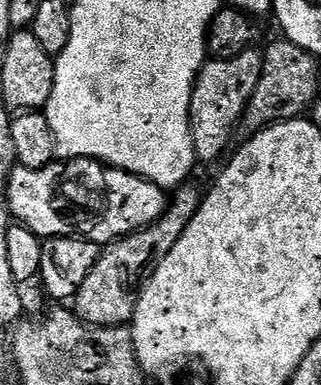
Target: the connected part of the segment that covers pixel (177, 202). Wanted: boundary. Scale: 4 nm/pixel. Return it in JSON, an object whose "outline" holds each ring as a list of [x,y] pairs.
{"outline":[[[185,184],[173,193],[176,194],[173,198],[171,195],[164,215],[157,222],[119,238],[117,242],[107,243],[101,249],[100,258],[94,268],[90,268],[90,276],[86,276],[82,288],[78,288],[76,293],[74,313],[77,318],[90,326],[123,326],[131,323],[132,314],[136,310],[136,299],[140,297],[140,287],[156,269],[158,256],[168,254],[170,248],[174,248],[198,212],[202,190],[192,185]]]}

